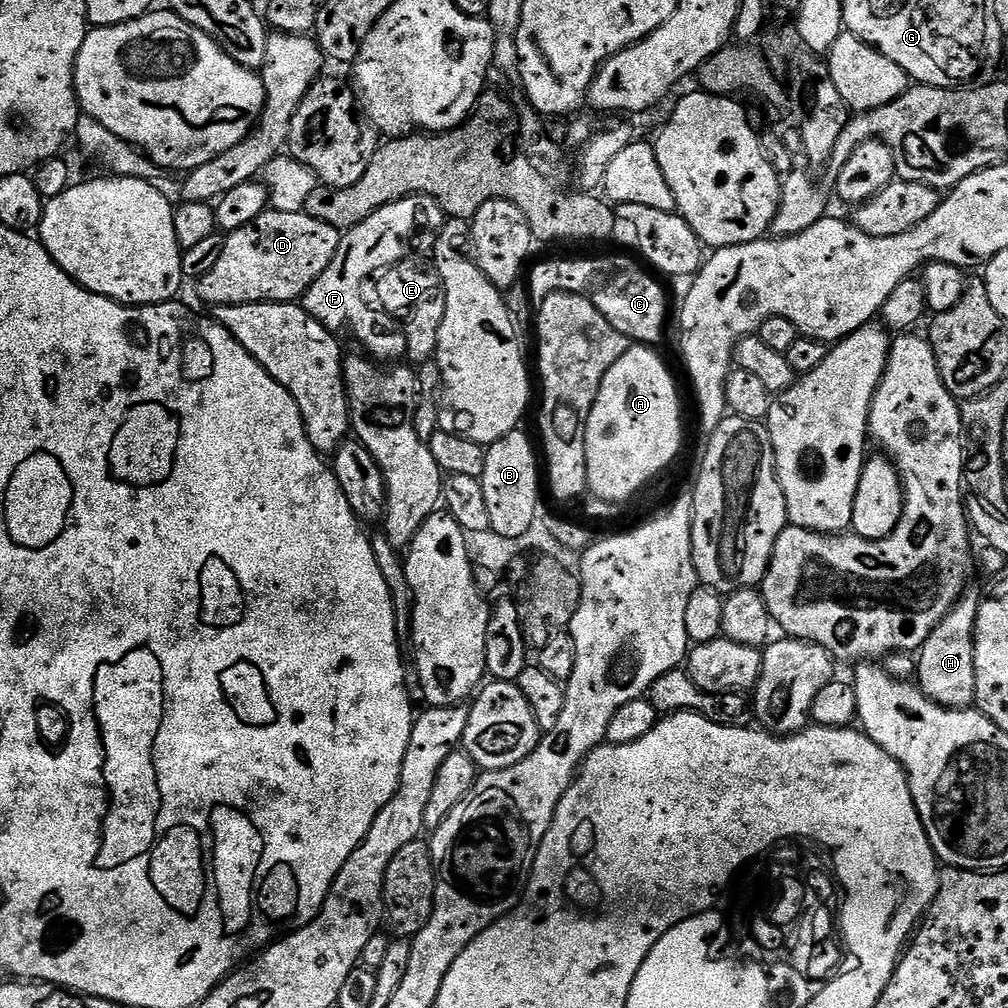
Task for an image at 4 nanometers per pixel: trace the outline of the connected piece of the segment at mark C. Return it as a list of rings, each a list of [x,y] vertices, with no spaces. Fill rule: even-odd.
[[[600,256],[597,260],[548,260],[545,264],[534,264],[526,276],[533,301],[545,300],[551,292],[573,292],[594,302],[602,310],[602,318],[618,334],[626,334],[628,341],[640,346],[660,346],[663,342],[664,327],[668,324],[668,296],[655,280],[657,277],[651,271],[643,272],[630,257]]]

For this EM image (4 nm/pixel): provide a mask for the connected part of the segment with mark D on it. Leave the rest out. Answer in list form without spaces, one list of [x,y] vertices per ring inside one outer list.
[[[267,211],[258,214],[258,218],[254,218],[254,222],[250,222],[246,226],[242,226],[238,230],[227,233],[224,236],[224,245],[222,246],[222,255],[219,256],[217,264],[210,269],[207,274],[202,274],[202,278],[195,281],[194,288],[196,292],[211,306],[219,306],[221,304],[290,304],[299,301],[307,292],[310,285],[320,277],[322,270],[326,270],[326,266],[330,266],[330,262],[334,258],[334,254],[340,245],[341,229],[334,226],[326,226],[326,222],[318,222],[318,218],[310,218],[307,212],[295,212],[294,214],[286,214],[285,212]]]

